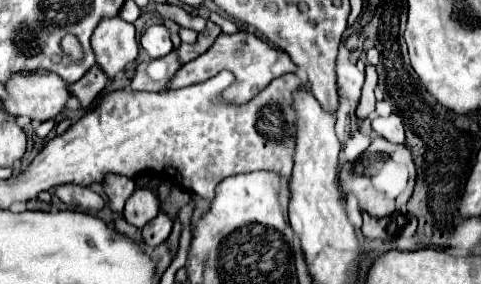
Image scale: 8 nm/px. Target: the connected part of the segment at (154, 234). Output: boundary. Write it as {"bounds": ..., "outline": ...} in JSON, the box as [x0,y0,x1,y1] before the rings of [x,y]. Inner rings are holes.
{"bounds":[143,211,173,247],"outline":[[[161,211],[153,221],[149,221],[143,227],[143,241],[149,247],[157,247],[159,243],[163,243],[169,237],[171,229],[173,229],[173,219]]]}

